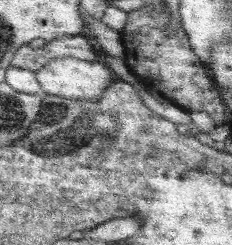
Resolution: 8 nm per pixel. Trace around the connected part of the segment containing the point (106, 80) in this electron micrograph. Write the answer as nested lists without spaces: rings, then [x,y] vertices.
[[[60,57],[50,61],[46,67],[42,67],[38,73],[38,83],[48,95],[64,97],[70,101],[98,101],[108,87],[112,87],[118,79],[112,73],[112,69],[104,61],[88,61],[88,59],[76,59],[76,57]]]

